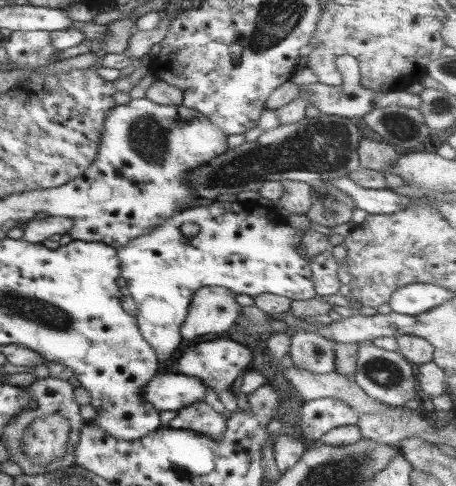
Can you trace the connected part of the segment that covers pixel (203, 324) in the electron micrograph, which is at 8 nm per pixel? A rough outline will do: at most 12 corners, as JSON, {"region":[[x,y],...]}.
{"region":[[221,286],[193,291],[181,338],[232,330],[241,309]]}

